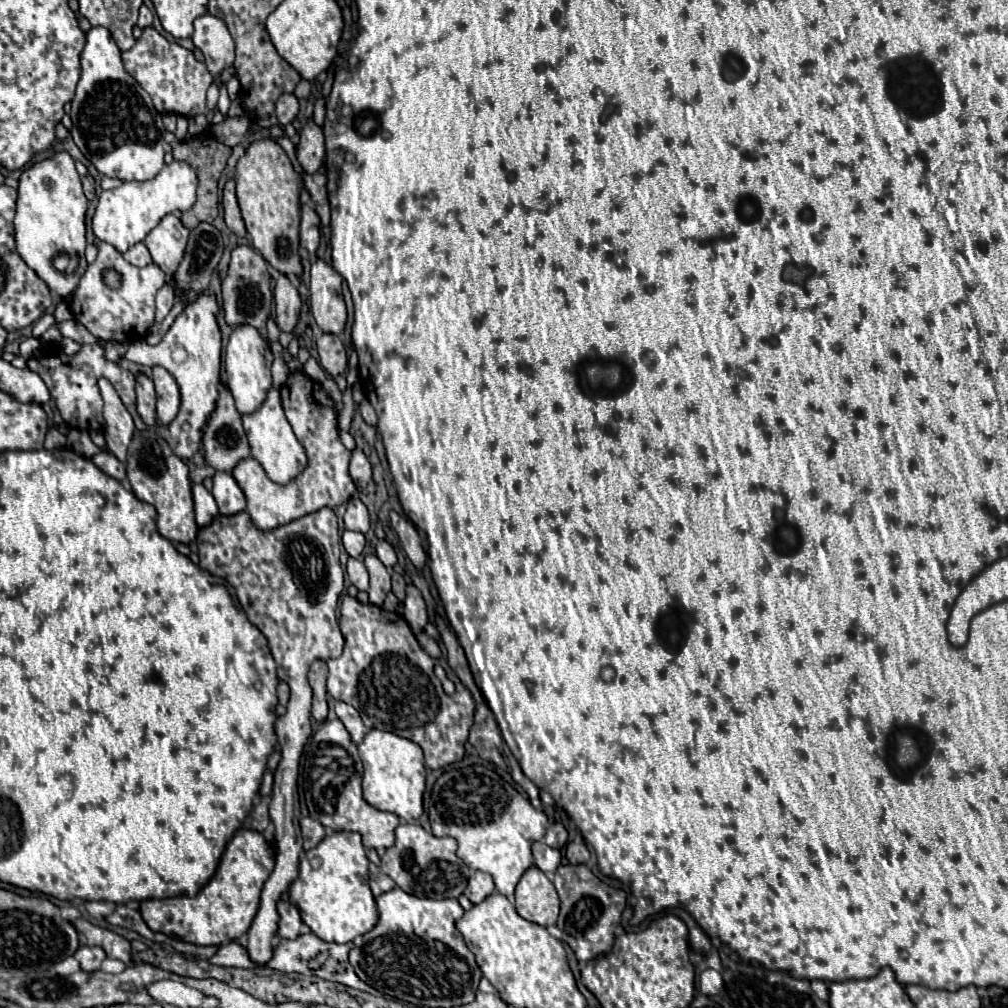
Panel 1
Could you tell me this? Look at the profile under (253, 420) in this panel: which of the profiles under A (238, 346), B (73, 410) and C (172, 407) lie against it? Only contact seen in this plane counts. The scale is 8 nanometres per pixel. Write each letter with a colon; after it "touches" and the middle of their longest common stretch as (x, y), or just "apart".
A: touches (260, 405)
B: apart
C: apart

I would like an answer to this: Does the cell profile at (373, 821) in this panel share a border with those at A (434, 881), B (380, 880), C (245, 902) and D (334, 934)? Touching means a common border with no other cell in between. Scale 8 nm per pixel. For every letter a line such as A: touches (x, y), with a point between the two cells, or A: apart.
A: touches (395, 835)
B: apart
C: apart
D: touches (351, 831)

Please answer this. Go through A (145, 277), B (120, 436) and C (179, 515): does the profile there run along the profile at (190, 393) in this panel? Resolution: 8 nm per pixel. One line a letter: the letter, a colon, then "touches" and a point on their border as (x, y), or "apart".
A: touches (137, 341)
B: apart
C: touches (176, 454)

